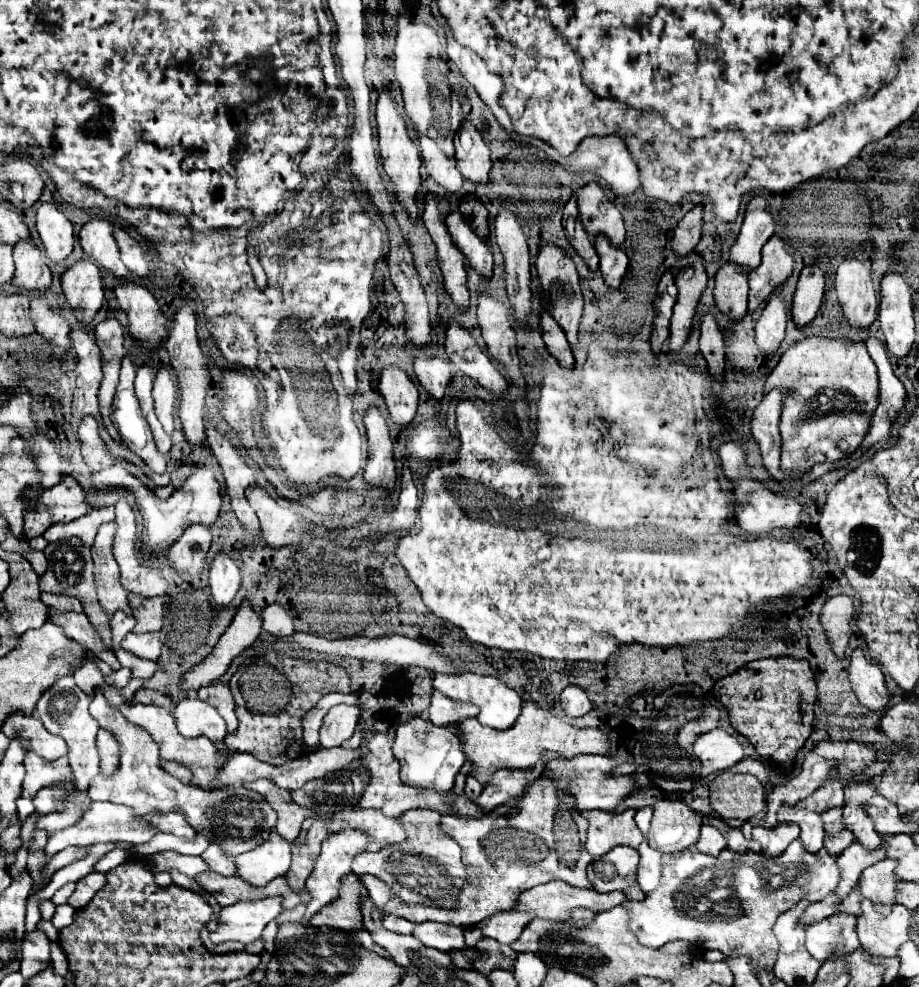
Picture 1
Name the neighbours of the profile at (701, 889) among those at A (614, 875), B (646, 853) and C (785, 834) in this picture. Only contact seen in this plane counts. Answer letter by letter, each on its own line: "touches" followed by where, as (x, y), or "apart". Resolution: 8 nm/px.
A: touches (638, 900)
B: touches (656, 886)
C: touches (773, 856)

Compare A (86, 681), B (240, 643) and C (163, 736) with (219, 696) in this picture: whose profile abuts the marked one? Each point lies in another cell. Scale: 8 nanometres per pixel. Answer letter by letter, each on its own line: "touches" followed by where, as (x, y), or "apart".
A: apart
B: touches (206, 686)
C: apart

